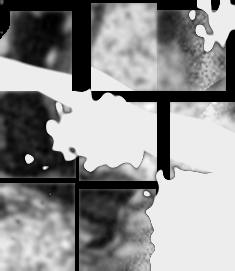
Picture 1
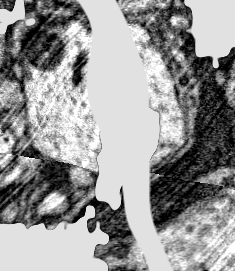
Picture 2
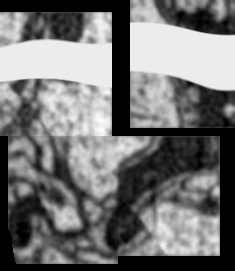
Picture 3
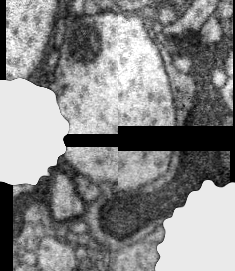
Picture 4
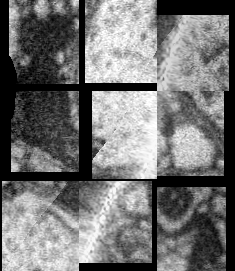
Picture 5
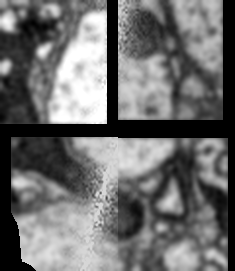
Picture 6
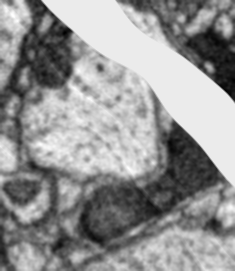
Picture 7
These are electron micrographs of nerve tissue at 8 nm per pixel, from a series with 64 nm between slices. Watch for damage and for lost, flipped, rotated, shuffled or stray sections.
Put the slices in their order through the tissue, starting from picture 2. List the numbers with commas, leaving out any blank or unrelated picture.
2, 6, 4, 3, 7, 5, 1

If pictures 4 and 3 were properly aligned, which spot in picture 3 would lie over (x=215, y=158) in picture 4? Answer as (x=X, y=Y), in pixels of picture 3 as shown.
(x=198, y=146)

